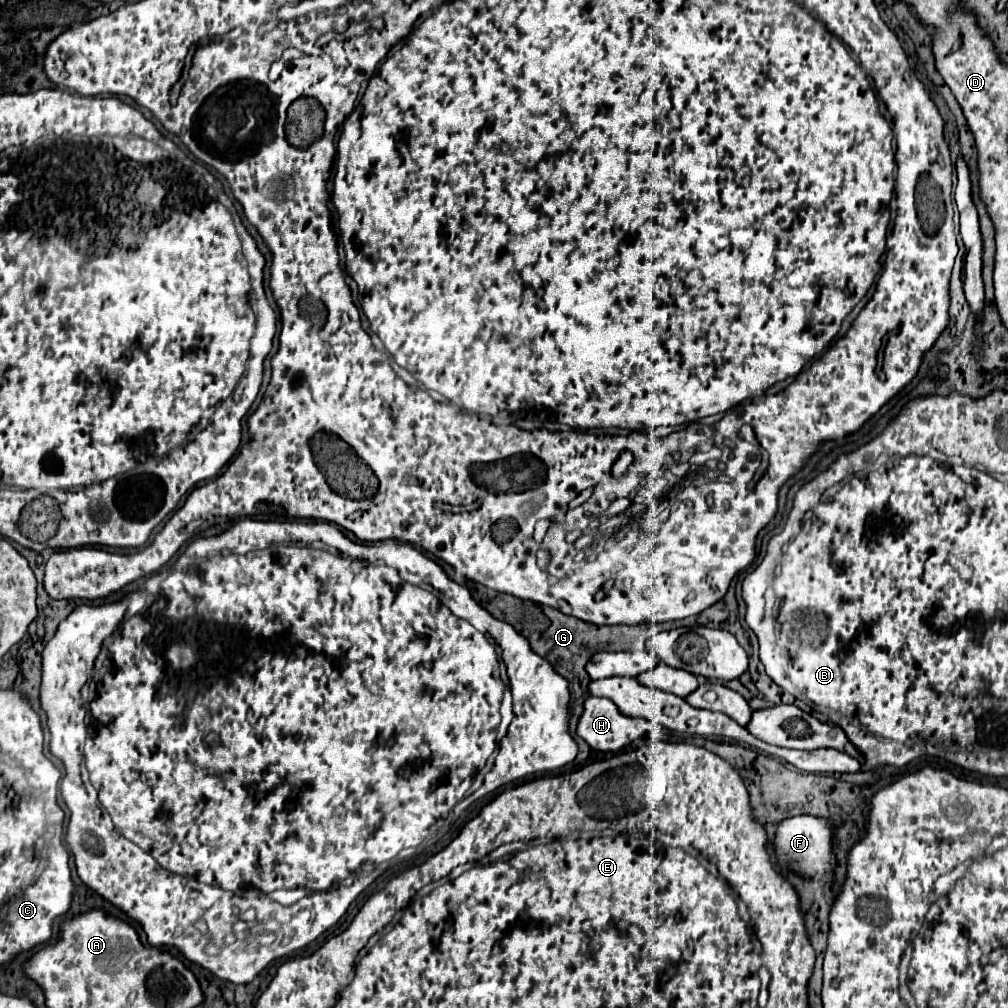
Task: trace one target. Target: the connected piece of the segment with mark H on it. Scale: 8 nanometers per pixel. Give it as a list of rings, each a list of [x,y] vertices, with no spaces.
[[[588,697],[576,733],[596,751],[618,751],[646,733],[646,719],[626,717],[604,697]]]

